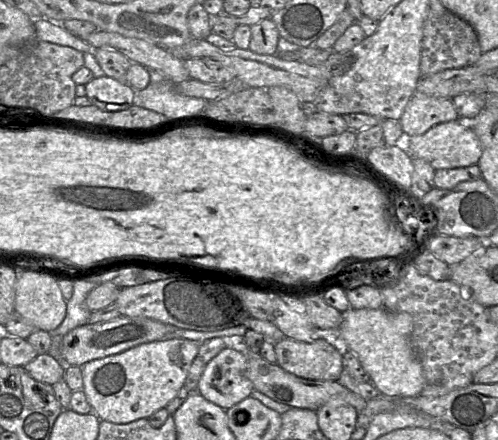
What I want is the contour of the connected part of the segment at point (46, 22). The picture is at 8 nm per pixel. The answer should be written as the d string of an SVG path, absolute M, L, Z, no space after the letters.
M44 17L32 19L37 33L37 40L52 42L62 46L69 46L83 53L90 52L95 55L96 48L57 23Z

